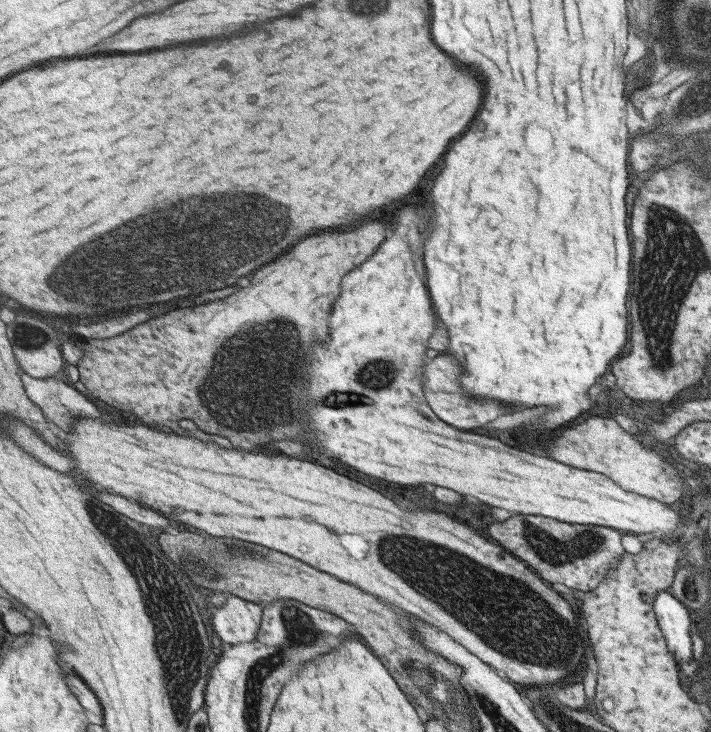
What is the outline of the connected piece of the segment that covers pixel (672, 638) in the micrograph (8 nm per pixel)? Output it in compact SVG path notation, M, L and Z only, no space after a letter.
M661 591L654 598L654 614L663 636L667 636L667 648L675 652L675 660L679 660L679 664L685 664L692 658L689 610L677 598Z

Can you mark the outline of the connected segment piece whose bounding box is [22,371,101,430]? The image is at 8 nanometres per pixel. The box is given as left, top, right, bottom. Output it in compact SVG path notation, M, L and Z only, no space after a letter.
M22 371L23 382L27 386L27 394L47 416L61 426L63 430L69 428L69 422L81 416L101 416L99 408L89 402L83 393L65 384L59 376L37 378Z

